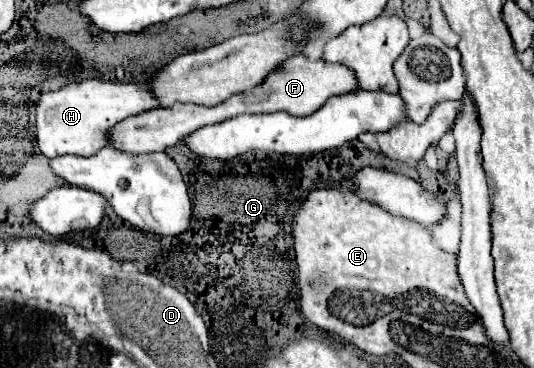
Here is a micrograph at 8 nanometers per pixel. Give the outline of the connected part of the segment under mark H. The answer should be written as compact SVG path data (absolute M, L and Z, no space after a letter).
M83 80L67 84L55 92L47 92L37 102L37 148L47 158L61 154L91 156L107 146L107 130L127 116L157 108L157 100L149 92L147 82L111 82L111 80Z

